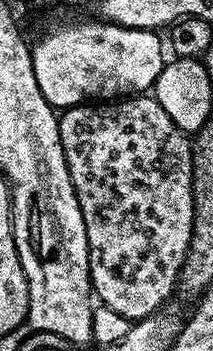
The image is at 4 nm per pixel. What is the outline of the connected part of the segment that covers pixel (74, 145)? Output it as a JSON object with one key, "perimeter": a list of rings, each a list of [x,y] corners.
{"perimeter":[[[124,96],[119,100],[100,100],[95,104],[69,106],[59,115],[59,120],[60,139],[70,172],[70,180],[74,184],[74,192],[78,196],[78,204],[82,208],[82,220],[86,224],[89,276],[92,280],[95,297],[103,305],[118,312],[120,316],[131,320],[149,318],[167,303],[164,301],[168,297],[173,297],[180,269],[186,260],[186,252],[190,248],[190,236],[194,224],[194,192],[192,191],[192,142],[189,135],[174,124],[174,120],[166,112],[166,108],[162,108],[162,104],[152,96]]]}

